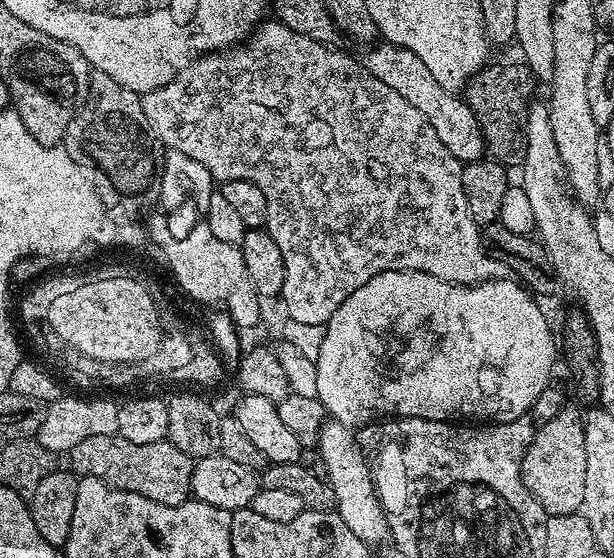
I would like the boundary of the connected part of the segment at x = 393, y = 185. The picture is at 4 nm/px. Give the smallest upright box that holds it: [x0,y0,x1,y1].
[141,20,512,326]

